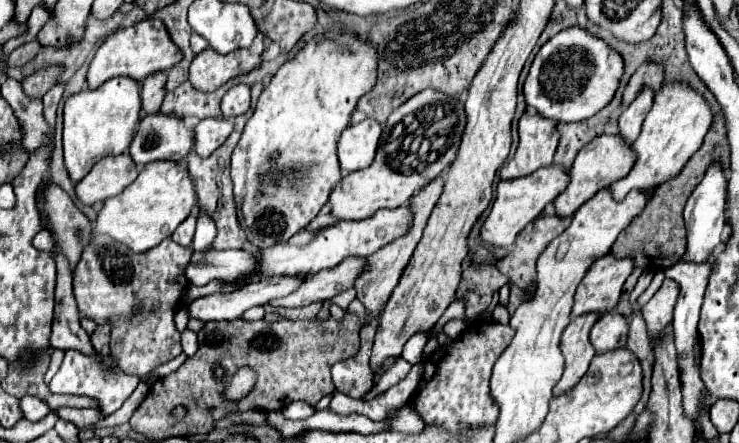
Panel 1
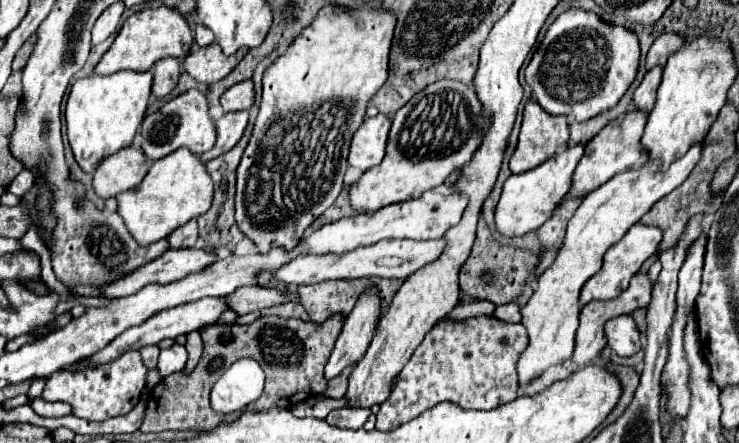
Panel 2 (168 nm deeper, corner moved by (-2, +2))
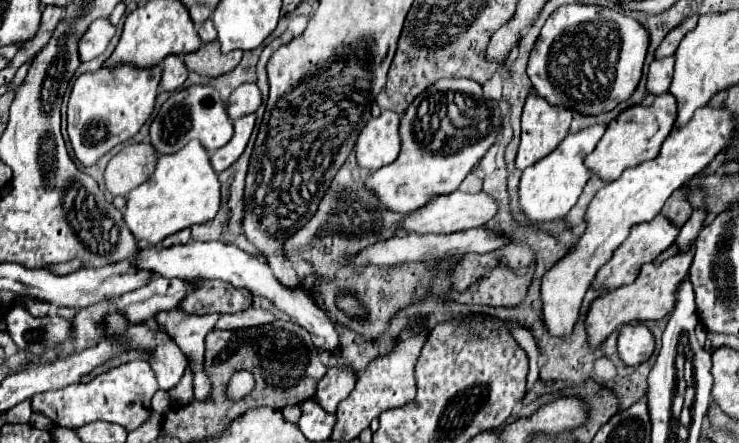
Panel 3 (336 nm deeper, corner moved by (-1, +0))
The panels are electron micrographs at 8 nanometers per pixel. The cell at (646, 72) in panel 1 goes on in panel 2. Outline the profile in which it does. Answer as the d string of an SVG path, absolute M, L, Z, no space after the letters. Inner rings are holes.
M664 33L664 35L660 35L652 43L652 47L650 47L648 55L646 55L646 69L650 71L654 65L664 67L666 61L668 61L668 57L674 55L682 45L684 45L684 39L680 35L676 35L676 33Z

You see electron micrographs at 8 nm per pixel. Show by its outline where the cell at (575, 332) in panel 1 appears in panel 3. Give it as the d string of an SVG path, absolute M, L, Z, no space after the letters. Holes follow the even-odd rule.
M693 251L669 257L669 259L661 261L659 265L657 263L647 263L647 265L643 265L639 277L631 285L623 285L615 291L609 291L601 299L593 301L593 307L589 309L589 319L585 319L589 345L591 347L601 345L609 337L609 333L613 333L617 327L621 327L625 323L657 321L657 319L663 319L665 315L669 315L675 307L677 287L687 277L691 261L693 261Z

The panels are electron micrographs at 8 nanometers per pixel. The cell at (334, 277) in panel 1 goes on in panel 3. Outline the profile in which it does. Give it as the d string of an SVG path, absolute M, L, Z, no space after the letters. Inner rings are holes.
M195 279L195 291L191 291L179 307L185 313L237 313L251 305L251 293L237 289L221 279Z

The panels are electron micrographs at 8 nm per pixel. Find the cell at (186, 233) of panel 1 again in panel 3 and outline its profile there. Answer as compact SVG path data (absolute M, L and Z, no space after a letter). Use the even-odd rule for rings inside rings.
M183 229L179 233L173 233L169 235L165 241L163 241L163 247L173 247L173 245L181 245L181 243L187 243L191 239L191 231L189 229Z

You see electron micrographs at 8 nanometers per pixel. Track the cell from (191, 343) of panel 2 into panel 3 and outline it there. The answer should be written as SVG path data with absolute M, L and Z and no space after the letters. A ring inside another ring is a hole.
M187 369L187 373L181 379L181 383L173 391L169 391L169 395L171 395L175 405L177 403L179 405L187 405L187 403L191 403L191 399L195 399L193 397L193 375L191 375L191 369Z

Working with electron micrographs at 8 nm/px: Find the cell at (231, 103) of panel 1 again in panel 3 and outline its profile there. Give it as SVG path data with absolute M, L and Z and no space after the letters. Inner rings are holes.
M245 83L241 87L237 87L229 101L227 101L227 113L231 119L239 119L243 115L249 115L249 113L255 113L261 105L263 97L261 97L261 91L255 83Z

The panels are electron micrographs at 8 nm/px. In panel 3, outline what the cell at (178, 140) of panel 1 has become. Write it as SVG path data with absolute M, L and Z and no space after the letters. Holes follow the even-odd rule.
M191 85L173 93L163 107L159 109L157 117L151 123L151 145L157 149L159 155L177 153L185 147L191 139L199 139L203 147L213 153L233 137L233 121L227 115L227 109L219 97L219 91L211 85Z

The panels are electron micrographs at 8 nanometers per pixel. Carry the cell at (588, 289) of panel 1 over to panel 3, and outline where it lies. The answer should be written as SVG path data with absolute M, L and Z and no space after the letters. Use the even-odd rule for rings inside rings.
M657 215L653 221L649 223L641 223L641 225L635 225L631 229L631 235L629 239L613 253L613 257L599 269L597 277L593 283L601 283L601 287L607 287L609 291L611 289L617 289L617 287L623 287L623 285L629 285L637 279L639 271L641 271L641 265L649 263L649 261L655 261L665 249L669 249L675 239L679 235L679 227L675 227L665 215Z

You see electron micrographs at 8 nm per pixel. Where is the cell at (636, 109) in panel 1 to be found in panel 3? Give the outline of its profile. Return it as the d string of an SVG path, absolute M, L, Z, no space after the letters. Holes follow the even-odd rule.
M665 57L665 59L655 59L649 67L647 75L647 91L653 95L661 95L669 91L669 83L673 77L673 65L675 57Z

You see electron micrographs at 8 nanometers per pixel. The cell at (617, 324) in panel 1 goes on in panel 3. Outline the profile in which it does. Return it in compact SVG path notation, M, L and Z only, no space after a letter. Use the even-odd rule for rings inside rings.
M623 325L617 347L625 365L641 365L653 355L655 339L645 325Z

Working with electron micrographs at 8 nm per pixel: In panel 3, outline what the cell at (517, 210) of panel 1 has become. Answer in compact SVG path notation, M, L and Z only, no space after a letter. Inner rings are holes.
M597 123L579 133L569 133L557 145L557 149L553 153L549 153L547 157L543 157L541 161L537 161L535 165L531 165L523 171L521 183L519 183L519 205L531 221L553 221L553 219L565 217L571 211L571 207L577 203L585 183L593 175L585 167L583 157L595 149L595 145L599 143L599 139L605 133L605 127L607 127L605 123Z

